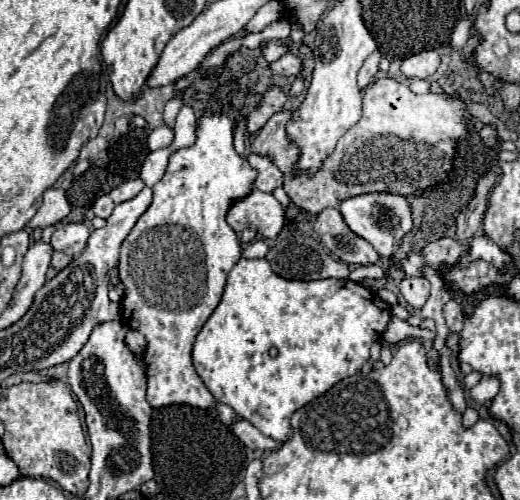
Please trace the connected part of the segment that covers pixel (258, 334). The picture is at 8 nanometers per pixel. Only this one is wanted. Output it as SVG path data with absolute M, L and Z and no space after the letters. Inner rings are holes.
M242 257L228 273L220 305L214 309L194 341L192 361L196 373L202 377L216 401L230 405L238 417L250 421L266 437L272 437L276 443L284 443L292 437L292 413L326 393L338 381L356 375L370 359L370 347L382 337L390 317L390 305L360 283L350 279L284 279L272 271L266 259L250 261ZM270 347L278 349L276 357L270 357Z

